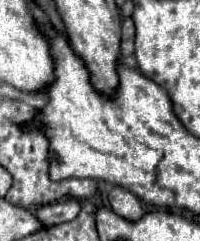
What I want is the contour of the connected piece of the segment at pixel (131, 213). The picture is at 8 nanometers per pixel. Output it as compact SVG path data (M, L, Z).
M113 187L113 189L109 191L107 199L109 199L109 203L111 203L111 209L113 209L115 213L119 213L121 217L125 217L125 219L135 221L135 219L139 219L139 217L143 215L141 201L139 201L131 191L127 191L127 189L123 189L123 187Z

